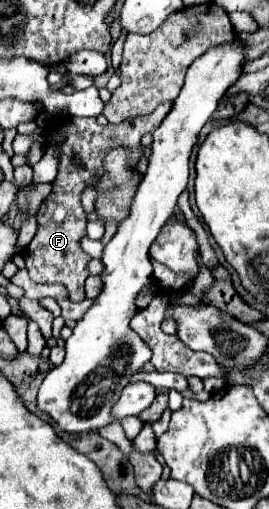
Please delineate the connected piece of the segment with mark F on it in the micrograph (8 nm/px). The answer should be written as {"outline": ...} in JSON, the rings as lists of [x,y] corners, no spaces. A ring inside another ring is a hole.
{"outline":[[[169,101],[161,103],[153,113],[145,117],[127,119],[125,123],[107,127],[101,127],[93,117],[53,117],[49,121],[49,141],[63,139],[63,157],[59,163],[59,175],[53,183],[53,193],[43,203],[43,209],[39,209],[37,233],[23,253],[29,277],[35,283],[61,283],[69,289],[71,301],[85,299],[85,279],[89,277],[87,265],[91,257],[81,249],[81,239],[87,235],[87,213],[81,205],[81,193],[85,191],[85,187],[95,187],[99,183],[99,179],[103,177],[103,159],[111,149],[127,147],[137,153],[139,163],[143,157],[141,137],[161,125],[165,115],[171,111],[171,105],[173,103]]]}

